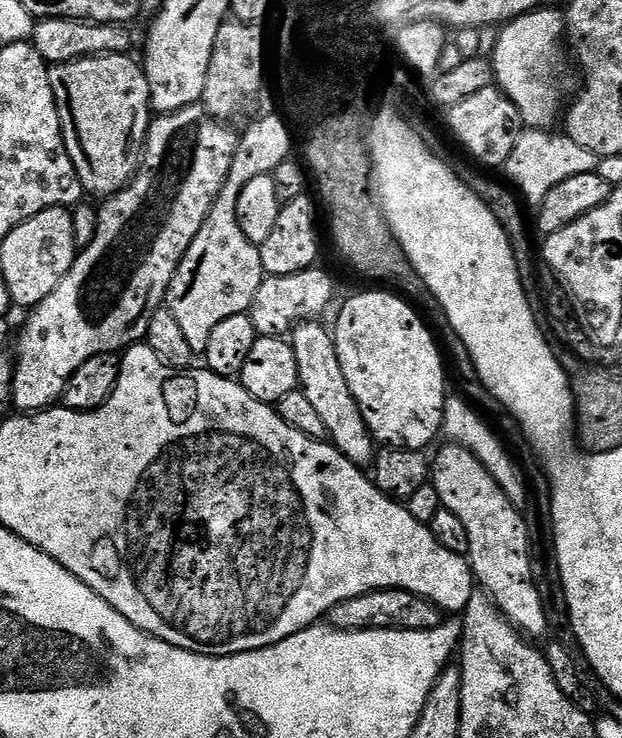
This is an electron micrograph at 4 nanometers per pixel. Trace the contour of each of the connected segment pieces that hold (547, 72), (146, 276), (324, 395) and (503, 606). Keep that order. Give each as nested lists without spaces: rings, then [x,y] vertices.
[[[556,8],[526,14],[499,29],[496,49],[490,55],[495,83],[514,102],[521,121],[532,130],[553,127],[560,112],[560,79],[566,56],[566,16]]]
[[[204,106],[183,108],[177,112],[157,115],[153,119],[152,125],[148,128],[148,138],[142,153],[142,163],[136,175],[133,176],[127,188],[123,188],[115,196],[107,197],[101,203],[104,205],[99,205],[96,237],[88,243],[87,248],[79,253],[78,262],[72,265],[72,268],[66,274],[66,278],[62,278],[62,282],[54,290],[54,294],[50,294],[50,298],[46,298],[42,303],[31,309],[29,316],[32,317],[25,322],[24,329],[20,332],[20,345],[17,346],[17,353],[15,352],[14,356],[16,373],[12,383],[12,403],[21,413],[43,412],[53,407],[63,397],[74,370],[78,370],[78,366],[82,366],[82,362],[90,362],[90,358],[94,358],[98,354],[106,354],[107,352],[113,354],[123,353],[131,348],[132,345],[141,343],[147,337],[148,323],[152,314],[165,303],[170,282],[174,278],[174,274],[178,270],[186,250],[190,250],[190,242],[194,242],[198,230],[202,230],[202,222],[206,222],[206,218],[210,214],[210,210],[214,206],[222,186],[230,174],[230,166],[232,165],[232,159],[236,153],[238,143],[238,132],[235,132],[232,128],[235,127],[225,126],[215,116],[211,116],[207,107]]]
[[[301,322],[292,329],[290,343],[298,362],[299,391],[306,394],[314,411],[322,417],[328,431],[327,439],[341,454],[350,458],[350,462],[359,466],[371,465],[374,459],[374,441],[362,418],[358,402],[354,402],[354,394],[350,394],[346,374],[342,374],[333,333],[329,329],[327,332],[320,322]]]
[[[451,442],[445,443],[445,448],[437,454],[436,460],[431,461],[430,464],[430,483],[436,488],[438,494],[440,495],[440,503],[443,507],[449,508],[462,522],[462,526],[466,526],[466,534],[470,534],[470,550],[468,551],[468,556],[470,557],[470,567],[472,570],[472,575],[474,577],[475,583],[479,585],[481,589],[487,595],[492,597],[492,601],[495,602],[498,607],[500,607],[500,612],[507,620],[510,621],[514,627],[520,629],[521,633],[528,638],[536,638],[532,636],[544,636],[548,632],[548,616],[544,613],[544,600],[540,597],[540,592],[536,589],[536,584],[532,581],[532,556],[528,553],[528,528],[524,525],[524,520],[522,517],[521,509],[513,506],[512,503],[506,498],[506,494],[498,486],[498,482],[494,482],[494,478],[486,470],[486,466],[482,466],[482,462],[478,457],[474,455],[468,448],[462,447],[460,444],[453,444]]]

